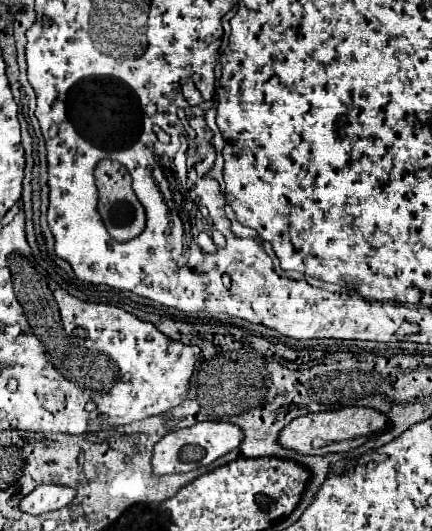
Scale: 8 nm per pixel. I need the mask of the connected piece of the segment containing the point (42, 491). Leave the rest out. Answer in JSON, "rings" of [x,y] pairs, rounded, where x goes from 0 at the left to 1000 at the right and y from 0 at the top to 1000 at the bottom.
{"rings":[[[90,913],[44,947],[44,959],[67,970],[100,970],[141,955],[155,955],[174,940],[169,917],[150,913]]]}

